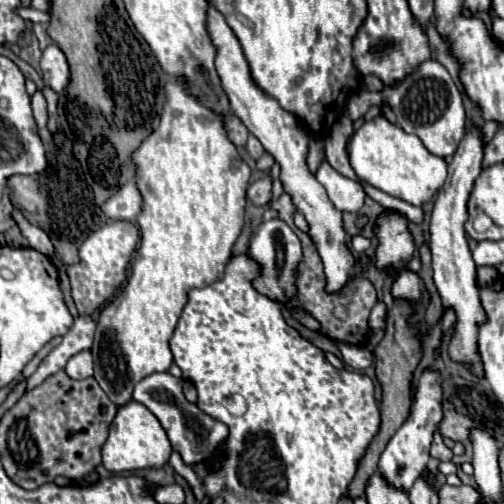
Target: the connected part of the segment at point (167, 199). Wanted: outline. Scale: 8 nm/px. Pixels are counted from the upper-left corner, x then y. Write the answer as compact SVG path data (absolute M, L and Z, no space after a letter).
M179 74L165 84L167 102L155 132L151 132L135 150L135 182L143 194L143 210L137 218L141 230L141 244L131 264L131 276L127 278L121 294L107 302L99 310L97 330L93 340L93 378L103 392L123 406L131 400L133 384L153 372L165 372L173 354L169 350L169 338L173 336L181 308L187 304L187 292L191 288L203 288L217 282L225 274L225 266L231 258L231 248L243 230L245 216L245 188L249 184L251 170L241 160L237 146L227 138L225 118L213 110L207 110L189 90L189 78Z

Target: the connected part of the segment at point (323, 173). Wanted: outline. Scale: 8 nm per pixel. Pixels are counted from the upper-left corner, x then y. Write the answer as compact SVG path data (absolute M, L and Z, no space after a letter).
M323 160L315 172L315 178L325 186L329 200L341 212L359 212L365 200L365 192L359 182L341 176L331 168L327 160Z

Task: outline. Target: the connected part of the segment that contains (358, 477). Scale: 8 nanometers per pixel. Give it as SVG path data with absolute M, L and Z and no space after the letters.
M395 300L393 310L391 310L389 320L387 320L387 334L381 340L381 344L375 348L375 356L377 356L375 370L377 370L377 380L383 388L383 396L381 396L381 404L379 404L381 424L379 424L379 432L371 440L371 446L367 446L363 458L359 460L359 470L355 472L355 478L351 480L351 486L347 488L343 498L359 498L365 492L365 484L367 484L369 476L377 470L377 462L379 462L381 452L385 450L385 446L387 446L389 438L393 436L393 432L407 418L407 412L409 412L409 406L411 406L411 376L413 376L413 370L415 370L415 366L419 364L419 358L421 358L419 338L415 336L415 330L407 328L407 322L411 318L409 314L411 314L409 306Z

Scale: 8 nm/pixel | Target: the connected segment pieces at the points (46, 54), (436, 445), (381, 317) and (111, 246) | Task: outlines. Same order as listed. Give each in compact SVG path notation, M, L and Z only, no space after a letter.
M49 44L41 54L41 74L45 86L53 88L55 92L61 92L69 82L69 66L65 60L65 54L59 50L57 44Z
M435 432L433 444L431 444L431 456L437 458L437 460L441 460L441 462L447 462L447 460L453 458L451 448L447 448L447 446L443 444L443 438L441 438L441 434L437 434L437 432Z
M379 302L379 304L371 310L369 326L371 326L371 328L383 328L383 326L385 326L385 304L383 304L383 302Z
M125 220L109 222L87 236L87 240L79 248L79 258L81 258L79 264L67 268L67 276L71 280L71 294L79 314L93 314L115 294L115 290L125 280L127 264L137 246L137 240L139 240L137 226Z

